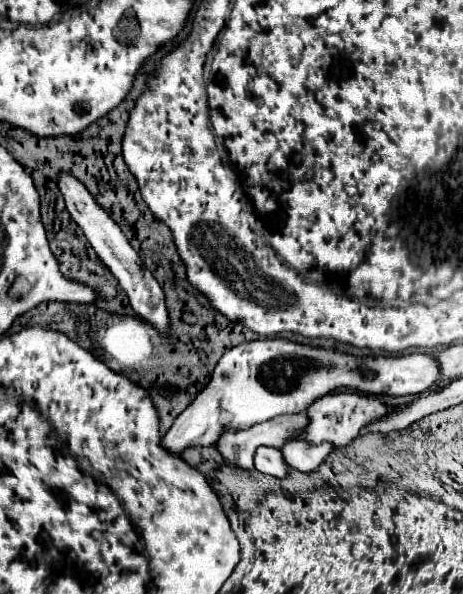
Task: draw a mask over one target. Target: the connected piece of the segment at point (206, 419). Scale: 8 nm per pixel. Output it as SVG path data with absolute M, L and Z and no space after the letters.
M259 339L241 343L219 359L209 385L175 419L173 427L163 437L163 445L177 455L193 445L209 447L219 439L223 429L247 429L277 415L301 413L303 407L309 407L317 397L341 387L369 395L411 395L427 391L441 379L443 375L437 359L425 353L359 359L285 339Z

